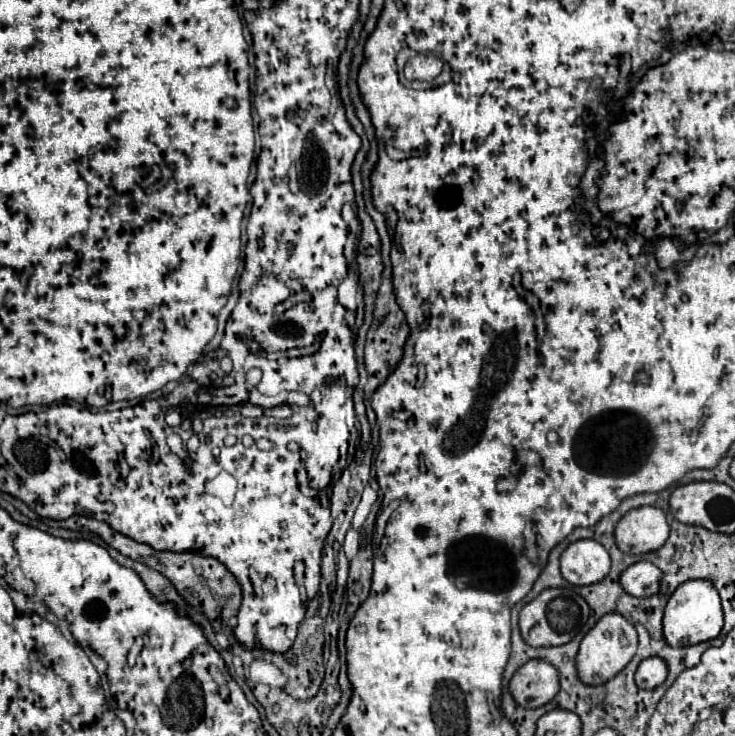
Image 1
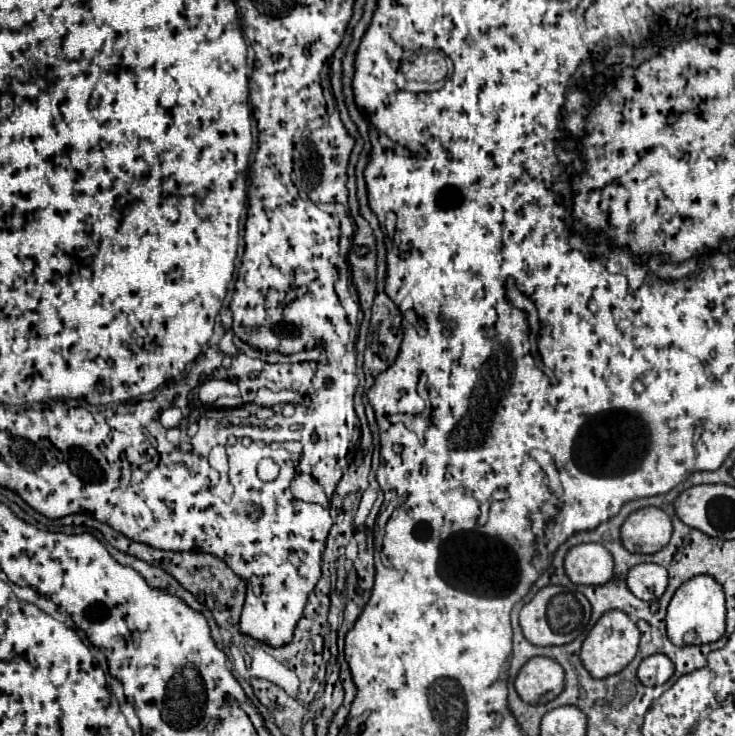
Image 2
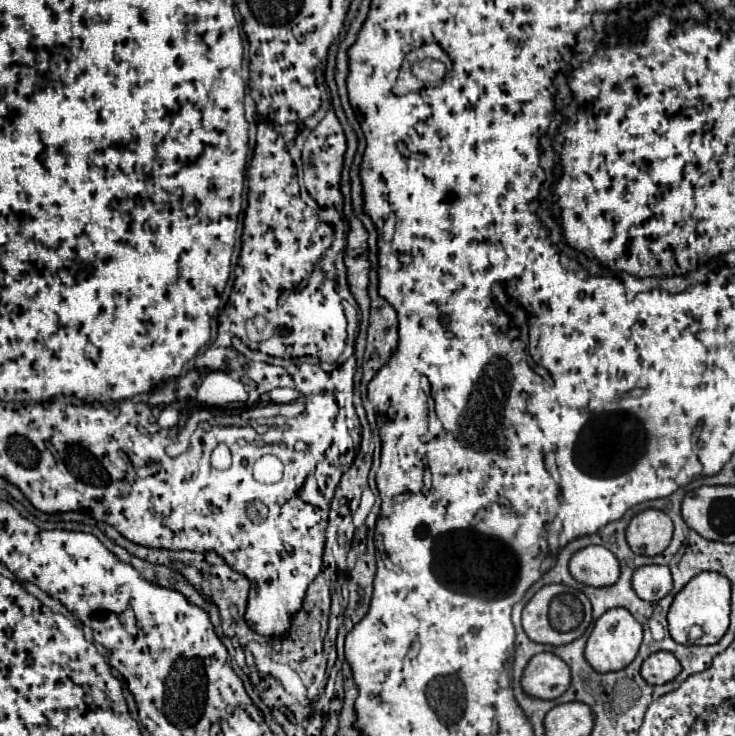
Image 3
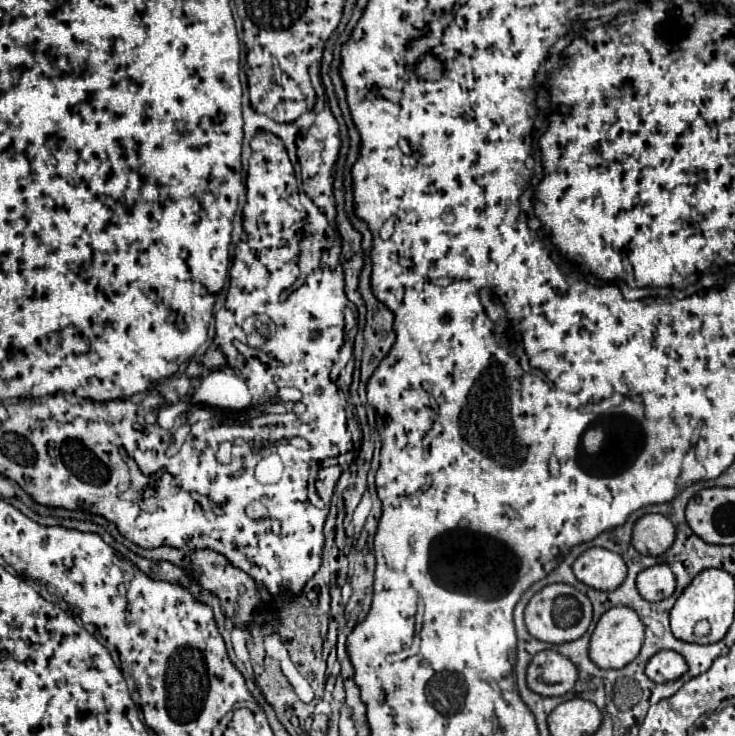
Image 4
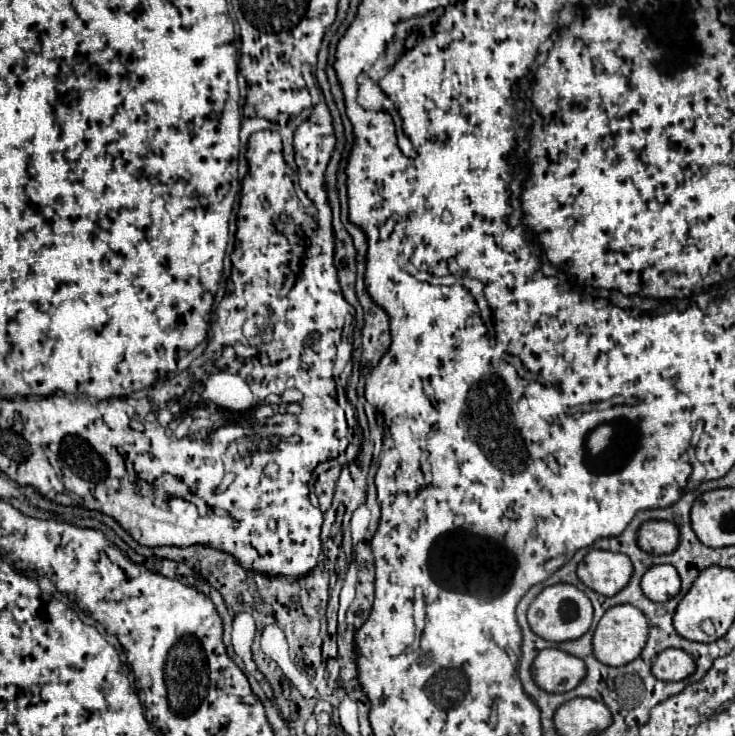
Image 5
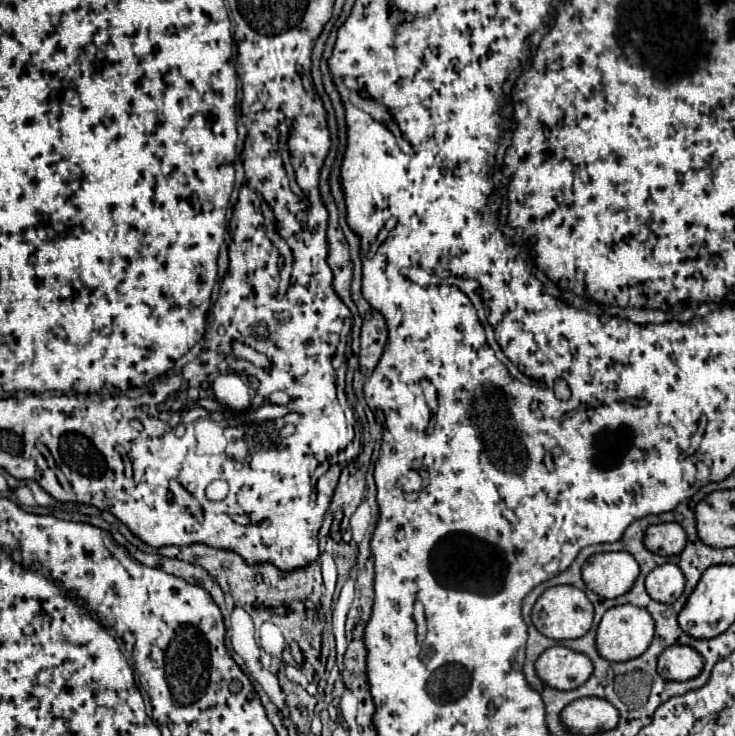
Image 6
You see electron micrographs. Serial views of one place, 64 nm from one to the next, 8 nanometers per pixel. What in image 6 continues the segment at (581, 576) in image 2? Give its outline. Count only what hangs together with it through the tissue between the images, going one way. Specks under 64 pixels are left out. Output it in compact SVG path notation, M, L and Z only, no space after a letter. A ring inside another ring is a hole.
M628 552L592 554L582 566L584 584L602 598L616 598L636 582L640 568Z

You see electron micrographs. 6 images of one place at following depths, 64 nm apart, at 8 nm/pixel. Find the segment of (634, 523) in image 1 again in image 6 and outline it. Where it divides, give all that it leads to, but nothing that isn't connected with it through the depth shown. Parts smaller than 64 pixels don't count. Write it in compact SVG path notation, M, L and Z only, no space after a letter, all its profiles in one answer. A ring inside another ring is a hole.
M676 522L654 524L648 526L644 532L644 546L660 556L672 556L676 552L682 552L684 544L686 544L686 532Z

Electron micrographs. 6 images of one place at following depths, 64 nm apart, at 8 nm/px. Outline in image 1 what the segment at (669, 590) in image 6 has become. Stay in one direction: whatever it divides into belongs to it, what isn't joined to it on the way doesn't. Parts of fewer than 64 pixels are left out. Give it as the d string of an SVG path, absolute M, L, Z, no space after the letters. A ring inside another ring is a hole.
M636 562L632 566L628 566L622 574L620 574L620 586L626 594L636 596L636 598L644 598L644 596L652 596L658 592L658 584L660 584L660 570L650 564L650 562Z

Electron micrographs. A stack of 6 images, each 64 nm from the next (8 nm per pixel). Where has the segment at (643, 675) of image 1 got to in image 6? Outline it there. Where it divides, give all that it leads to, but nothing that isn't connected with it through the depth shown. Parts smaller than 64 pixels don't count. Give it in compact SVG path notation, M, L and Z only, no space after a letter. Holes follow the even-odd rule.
M670 646L658 656L658 674L666 680L690 680L702 672L704 660L688 646Z

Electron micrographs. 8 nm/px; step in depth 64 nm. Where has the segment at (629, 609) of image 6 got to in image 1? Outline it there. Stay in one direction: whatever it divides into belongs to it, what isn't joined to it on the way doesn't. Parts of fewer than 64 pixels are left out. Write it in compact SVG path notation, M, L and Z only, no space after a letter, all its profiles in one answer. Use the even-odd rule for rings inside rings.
M620 614L602 616L596 622L596 626L580 642L580 650L576 654L576 672L578 672L578 678L586 686L606 684L608 680L612 680L632 660L636 648L638 648L636 630L634 630L634 626L628 620L624 620L624 616L620 616Z

